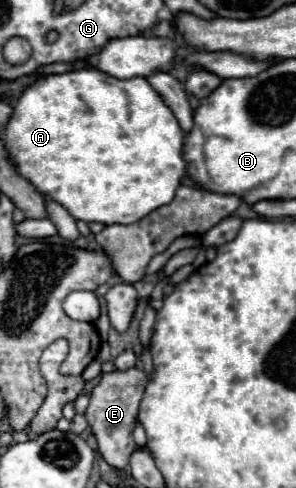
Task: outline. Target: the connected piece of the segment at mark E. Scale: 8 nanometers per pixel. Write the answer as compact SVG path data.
M127 369L127 371L113 371L103 373L97 387L91 391L91 403L87 407L87 421L95 433L99 453L103 459L117 471L123 471L129 465L129 455L137 449L133 441L133 427L137 423L137 411L141 397L145 393L147 385L147 373L143 369Z

